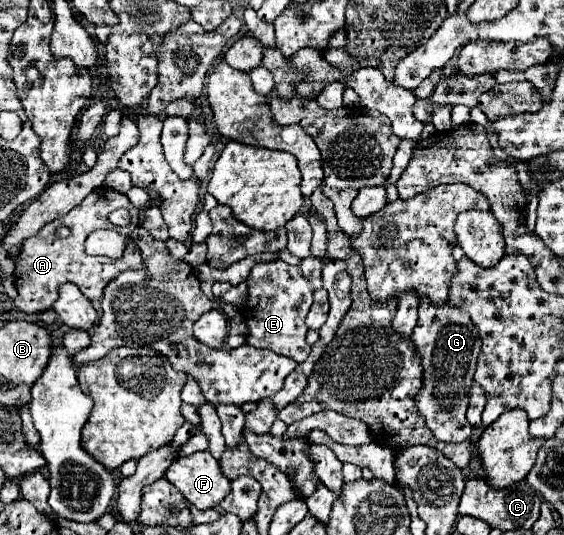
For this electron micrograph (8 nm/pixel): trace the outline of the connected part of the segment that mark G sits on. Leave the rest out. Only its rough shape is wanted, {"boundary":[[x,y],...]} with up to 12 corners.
{"boundary":[[422,299],[412,341],[418,411],[460,443],[482,347],[468,313]]}

